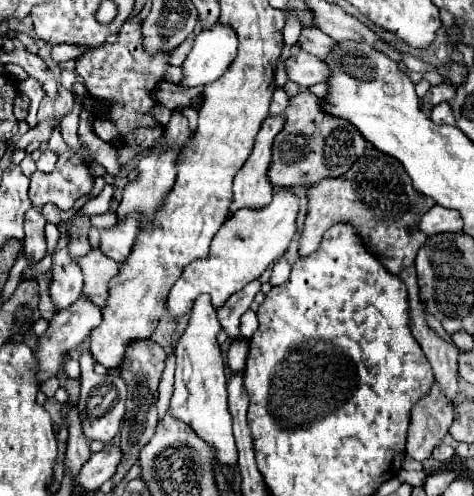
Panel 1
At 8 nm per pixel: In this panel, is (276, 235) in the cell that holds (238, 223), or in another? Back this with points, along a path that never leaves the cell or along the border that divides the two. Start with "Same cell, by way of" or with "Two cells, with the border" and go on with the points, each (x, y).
Same cell, by way of (257, 232)

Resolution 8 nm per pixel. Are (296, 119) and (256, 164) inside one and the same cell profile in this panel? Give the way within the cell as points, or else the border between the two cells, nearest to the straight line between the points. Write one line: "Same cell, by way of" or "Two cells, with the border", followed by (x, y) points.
Two cells, with the border (274, 187), (271, 184), (271, 179), (268, 177), (268, 171), (272, 160), (274, 139), (284, 128), (283, 115)

